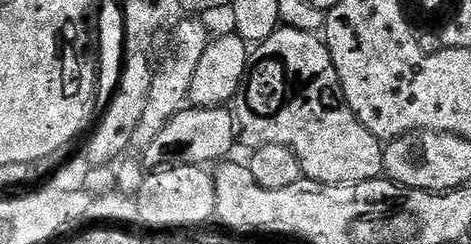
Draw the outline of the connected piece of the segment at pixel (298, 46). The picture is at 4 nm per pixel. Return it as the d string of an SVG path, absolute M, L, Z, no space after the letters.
M277 27L259 49L260 62L249 68L242 91L236 94L234 102L239 140L251 147L281 145L294 151L301 174L320 185L357 185L360 181L377 180L384 172L384 145L366 131L348 106L334 59L330 59L330 51L323 40L315 33Z

